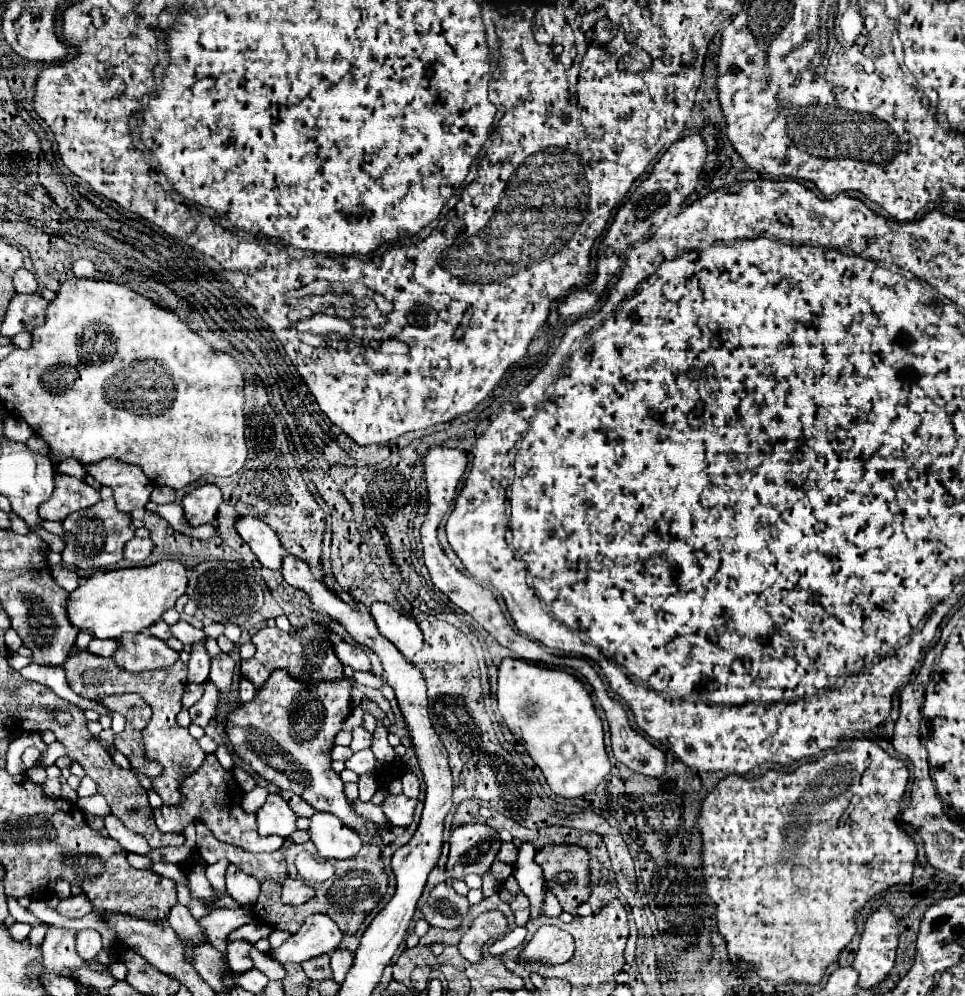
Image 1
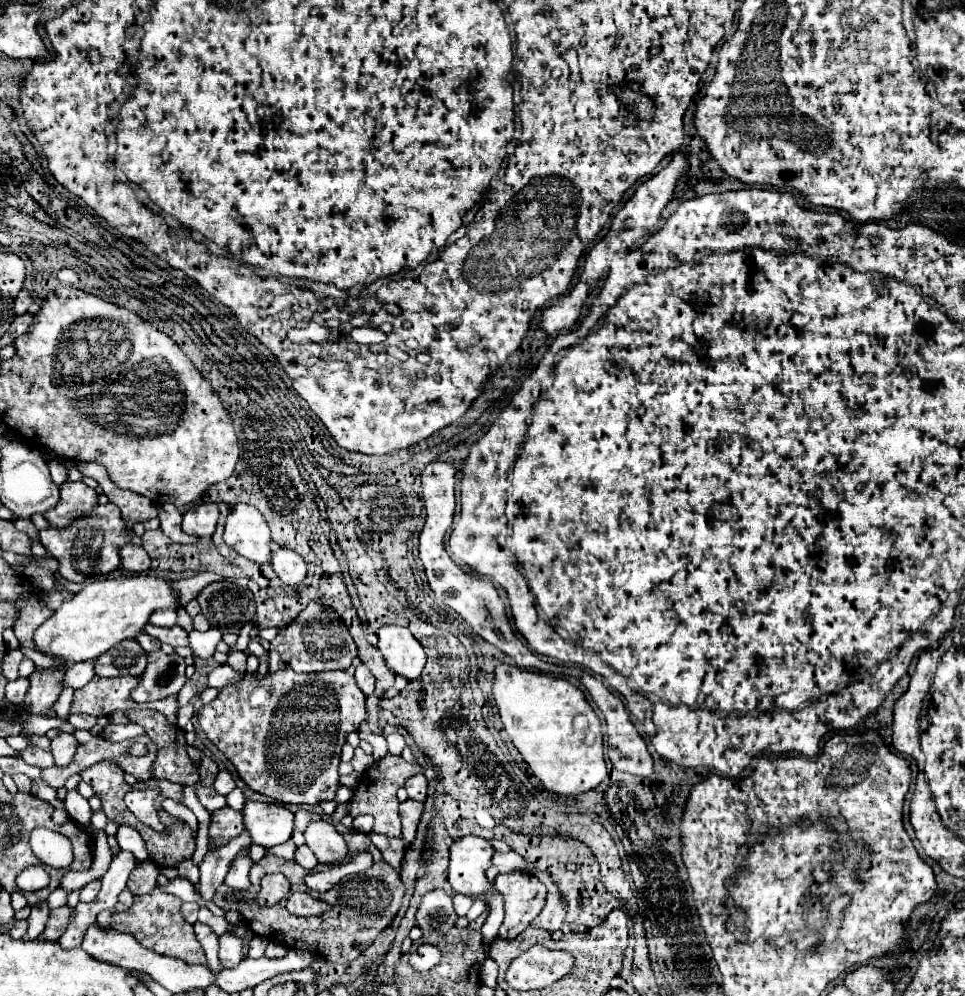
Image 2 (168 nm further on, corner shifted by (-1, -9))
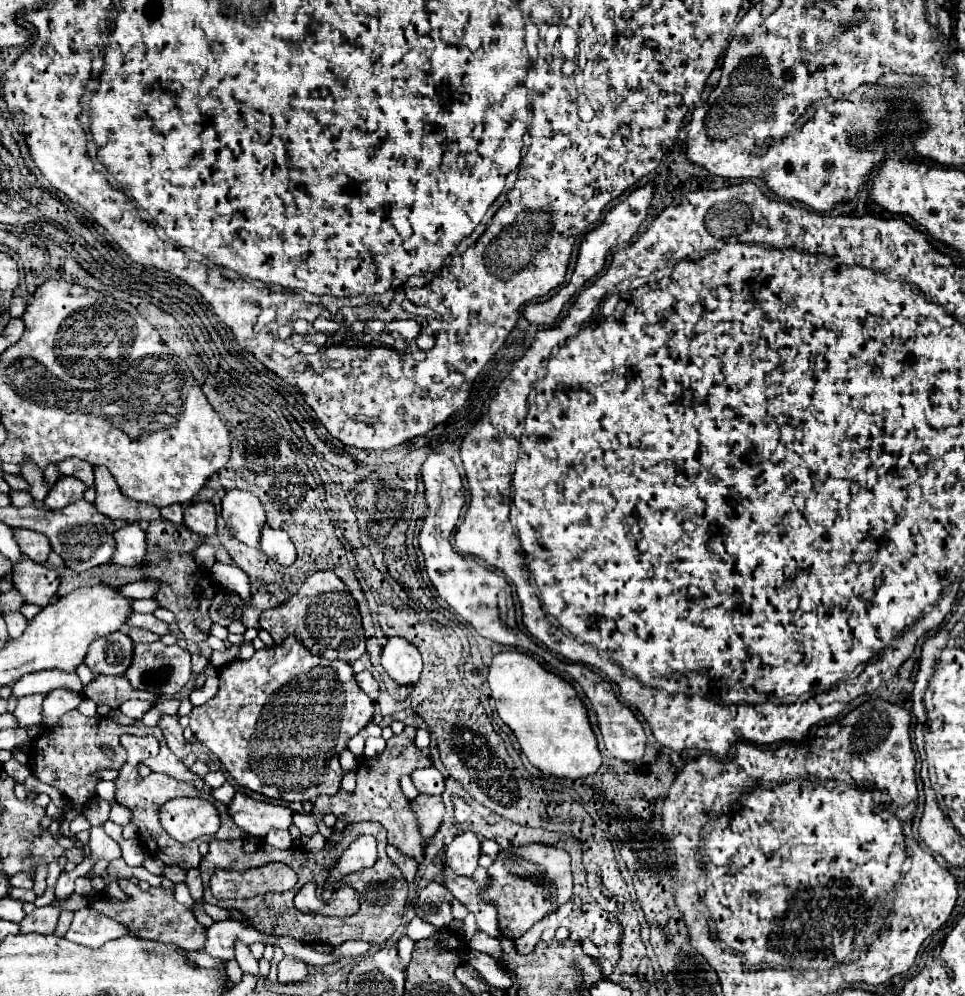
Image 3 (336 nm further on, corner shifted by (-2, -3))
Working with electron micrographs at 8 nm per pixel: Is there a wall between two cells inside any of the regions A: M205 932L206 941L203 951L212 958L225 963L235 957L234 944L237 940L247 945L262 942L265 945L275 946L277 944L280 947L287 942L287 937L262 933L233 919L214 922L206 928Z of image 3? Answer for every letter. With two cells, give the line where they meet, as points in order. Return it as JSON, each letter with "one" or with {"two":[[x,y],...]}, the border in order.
{"A":"one"}

